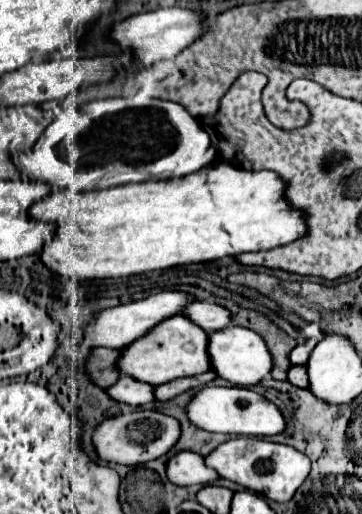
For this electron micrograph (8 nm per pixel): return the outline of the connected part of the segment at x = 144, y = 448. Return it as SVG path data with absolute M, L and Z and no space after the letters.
M134 411L128 415L116 415L102 421L94 433L92 443L100 459L118 465L140 465L166 455L180 439L180 425L176 419L158 411Z

